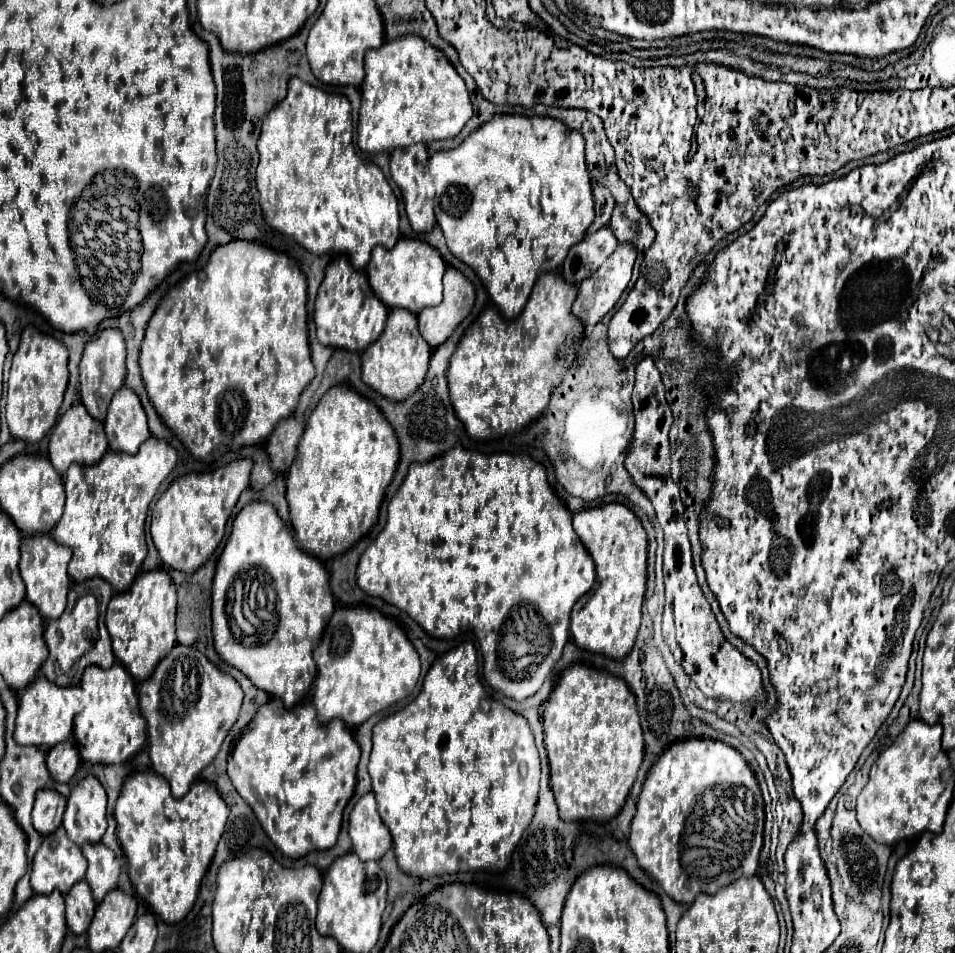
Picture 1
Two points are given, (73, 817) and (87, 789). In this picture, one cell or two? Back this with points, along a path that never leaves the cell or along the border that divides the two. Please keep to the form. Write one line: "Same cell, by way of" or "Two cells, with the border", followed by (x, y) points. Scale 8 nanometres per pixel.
Same cell, by way of (71, 804)

